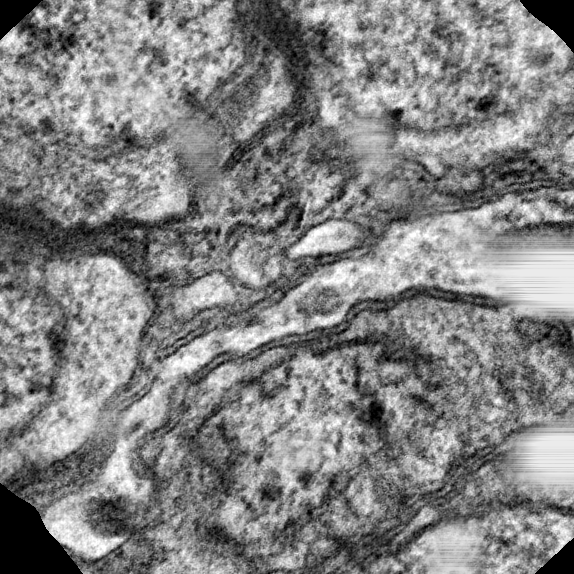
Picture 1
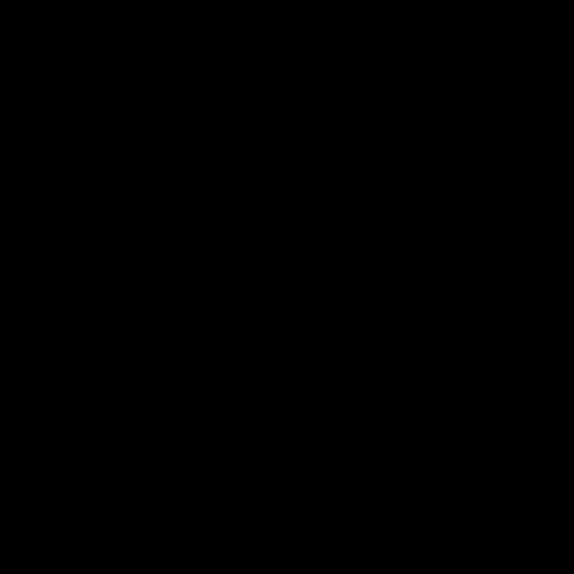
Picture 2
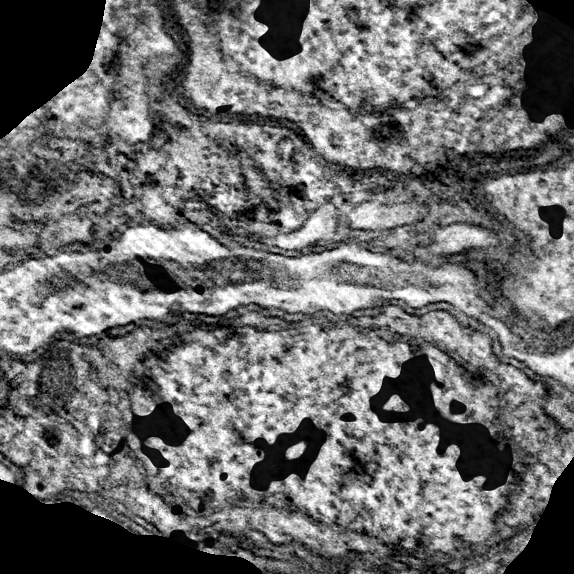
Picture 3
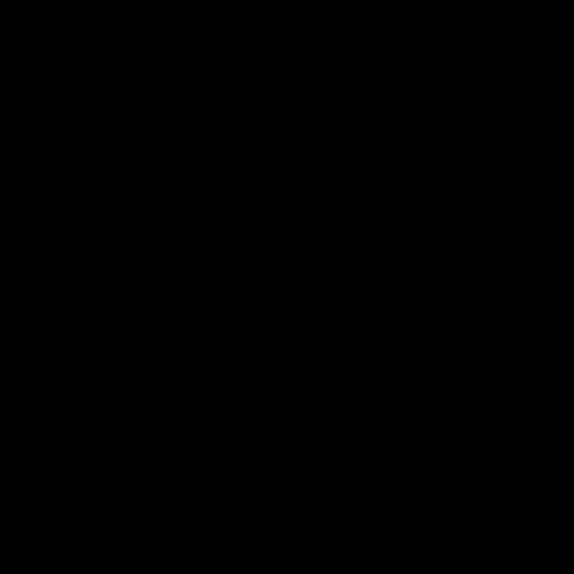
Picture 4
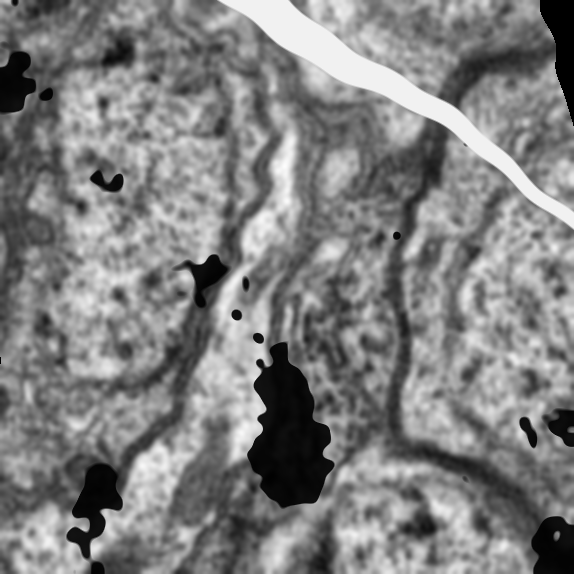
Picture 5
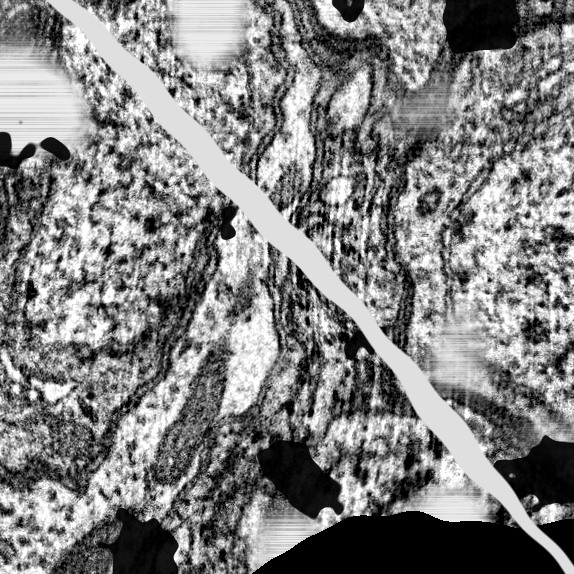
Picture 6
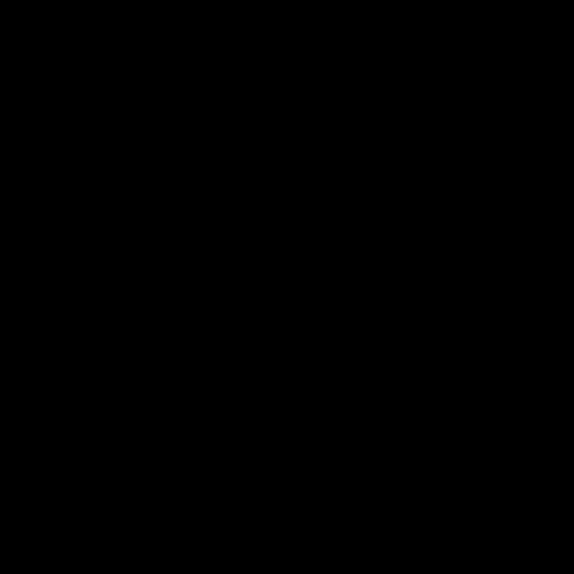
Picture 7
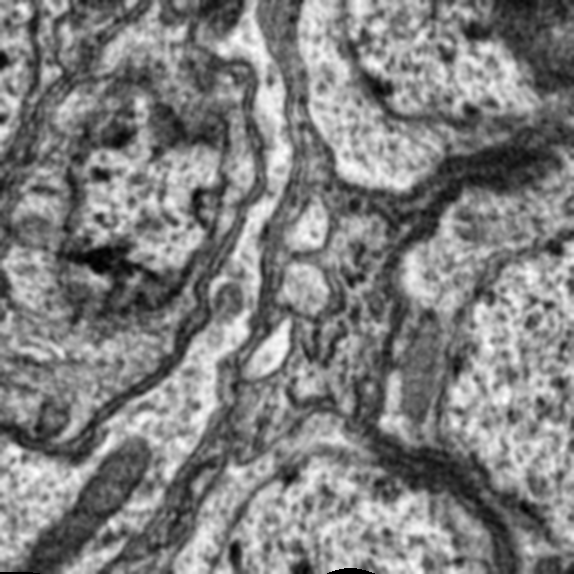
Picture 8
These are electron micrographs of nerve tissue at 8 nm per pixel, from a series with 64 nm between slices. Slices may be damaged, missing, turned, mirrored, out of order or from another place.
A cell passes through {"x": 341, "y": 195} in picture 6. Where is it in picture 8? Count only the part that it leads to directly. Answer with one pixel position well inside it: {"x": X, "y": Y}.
{"x": 305, "y": 288}

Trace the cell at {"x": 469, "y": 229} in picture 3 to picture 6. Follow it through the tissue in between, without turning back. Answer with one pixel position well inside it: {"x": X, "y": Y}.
{"x": 348, "y": 105}

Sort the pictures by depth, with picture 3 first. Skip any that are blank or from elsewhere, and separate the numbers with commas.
3, 6, 5, 1, 8

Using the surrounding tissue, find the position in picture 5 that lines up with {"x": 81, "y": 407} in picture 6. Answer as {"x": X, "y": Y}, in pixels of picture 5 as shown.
{"x": 99, "y": 443}

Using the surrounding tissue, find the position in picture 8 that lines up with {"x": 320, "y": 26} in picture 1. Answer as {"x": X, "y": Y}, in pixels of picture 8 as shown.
{"x": 392, "y": 497}

